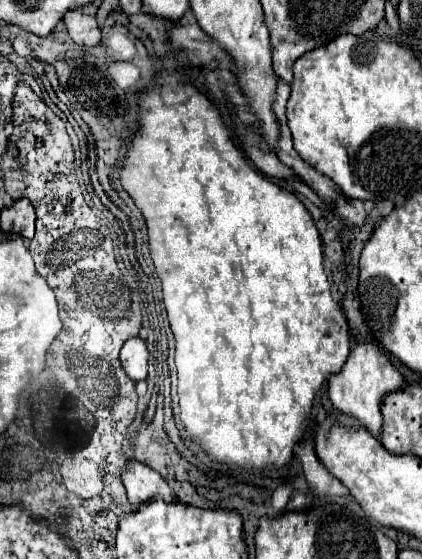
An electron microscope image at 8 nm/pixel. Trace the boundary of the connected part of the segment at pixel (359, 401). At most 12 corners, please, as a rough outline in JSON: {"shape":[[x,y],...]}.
{"shape":[[354,342],[328,382],[336,410],[382,436],[382,398],[404,378],[380,346]]}

